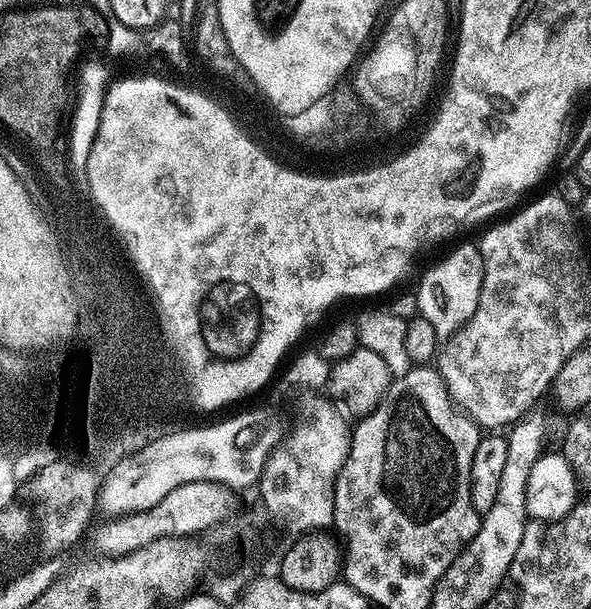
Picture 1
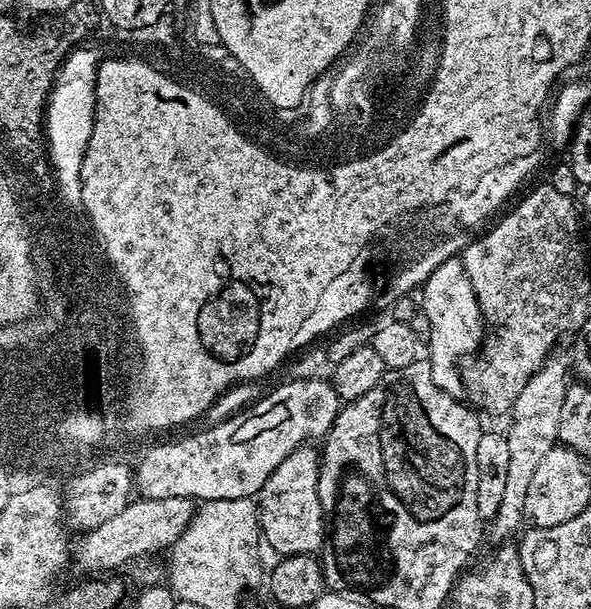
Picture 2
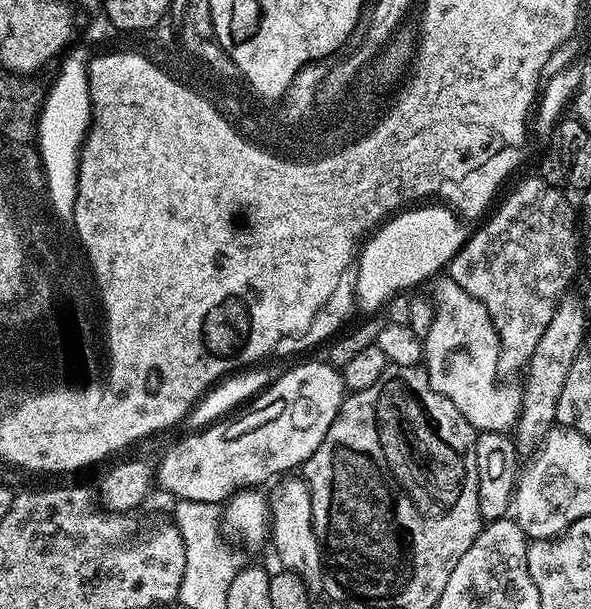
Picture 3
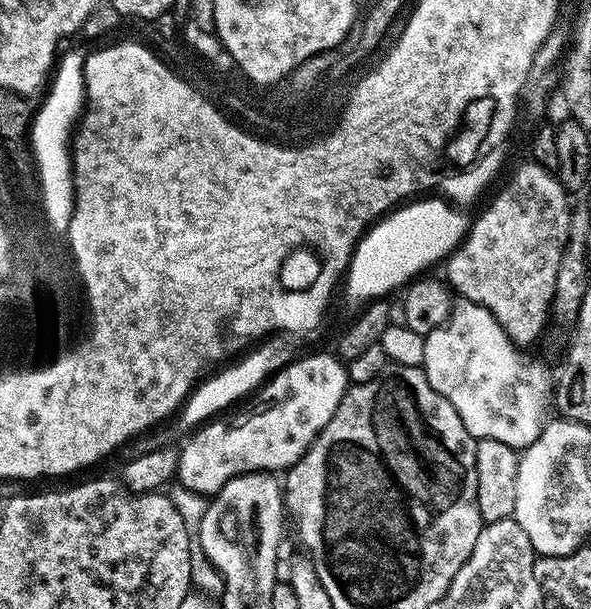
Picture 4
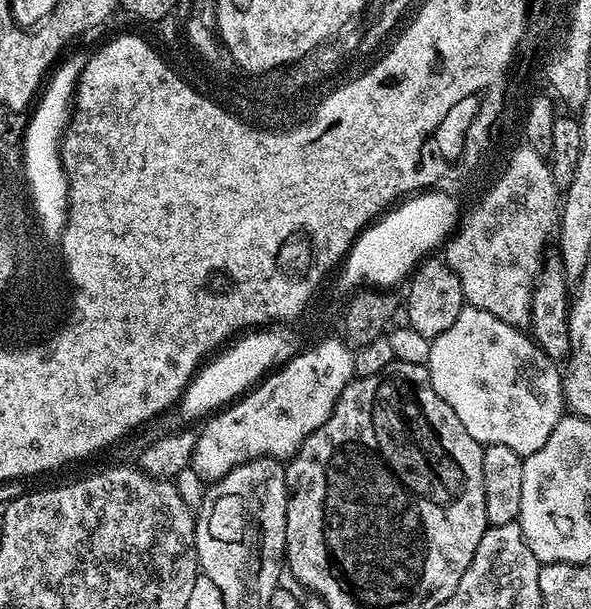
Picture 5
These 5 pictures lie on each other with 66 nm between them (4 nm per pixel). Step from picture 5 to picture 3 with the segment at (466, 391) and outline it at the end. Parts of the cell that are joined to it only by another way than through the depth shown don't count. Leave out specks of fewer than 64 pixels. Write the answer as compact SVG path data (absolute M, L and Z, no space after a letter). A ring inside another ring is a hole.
M451 278L437 279L430 291L434 322L422 337L424 342L423 367L428 373L430 386L438 390L480 432L511 433L520 416L521 389L512 384L500 384L500 339L490 314L478 298L471 296Z

